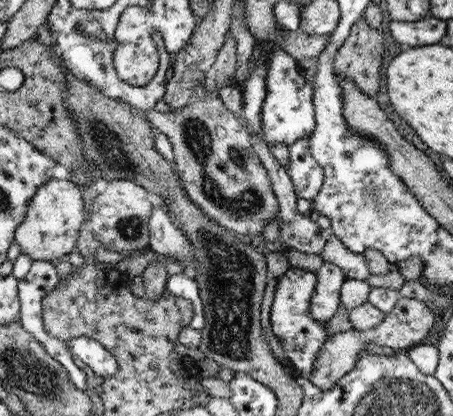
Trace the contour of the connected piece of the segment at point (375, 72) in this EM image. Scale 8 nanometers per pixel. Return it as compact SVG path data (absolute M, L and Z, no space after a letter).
M363 17L352 26L350 36L335 54L334 71L352 78L358 88L374 97L380 86L384 38L380 29L371 29Z

